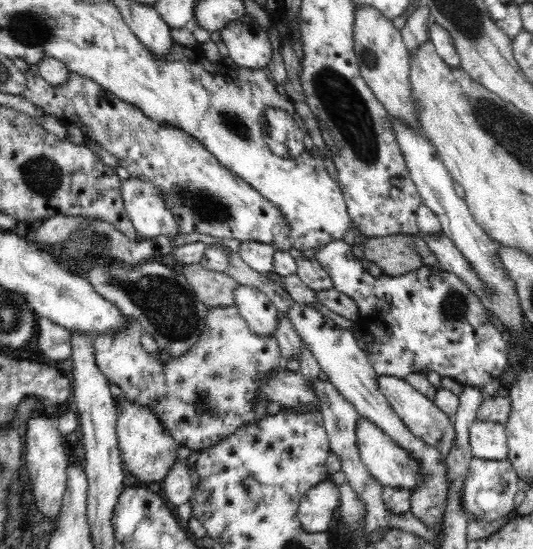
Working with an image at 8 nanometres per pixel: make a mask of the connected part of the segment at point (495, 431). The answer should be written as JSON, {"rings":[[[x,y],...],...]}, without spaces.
{"rings":[[[474,421],[470,425],[470,446],[474,457],[484,460],[507,458],[505,425],[490,421]]]}

